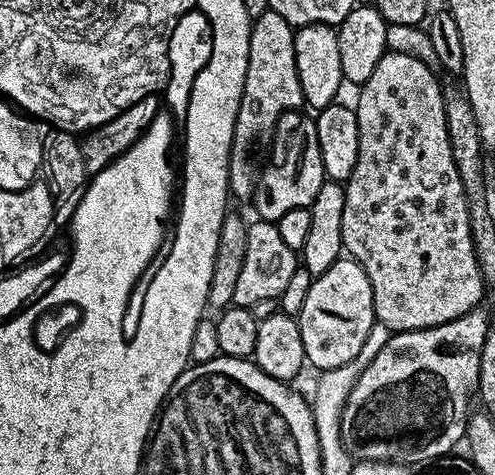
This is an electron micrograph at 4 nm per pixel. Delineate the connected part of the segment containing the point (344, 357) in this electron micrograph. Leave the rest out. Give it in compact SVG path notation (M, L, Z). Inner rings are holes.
M352 259L336 261L327 271L310 280L302 311L295 320L303 335L305 360L317 371L352 366L352 361L365 349L373 333L373 292L371 283L359 262Z

